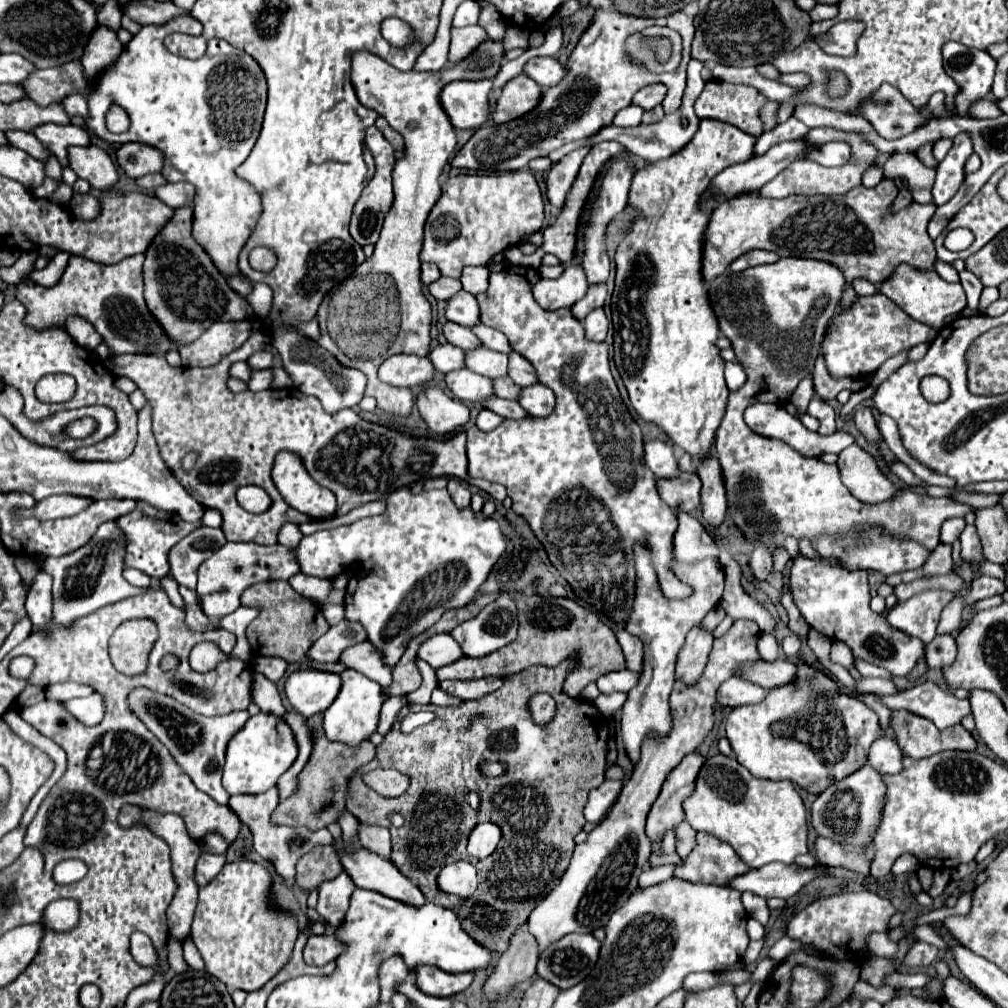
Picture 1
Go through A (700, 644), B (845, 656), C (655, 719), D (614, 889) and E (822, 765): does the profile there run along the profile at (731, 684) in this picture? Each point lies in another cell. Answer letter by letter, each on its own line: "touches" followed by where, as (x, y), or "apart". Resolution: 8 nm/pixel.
A: apart
B: apart
C: apart
D: touches (719, 686)
E: touches (752, 703)

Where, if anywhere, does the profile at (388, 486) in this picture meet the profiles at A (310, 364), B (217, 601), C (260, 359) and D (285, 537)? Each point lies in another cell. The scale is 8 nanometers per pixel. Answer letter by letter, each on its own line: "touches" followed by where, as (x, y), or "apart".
A: touches (320, 401)
B: touches (252, 542)
C: touches (255, 352)
D: touches (282, 525)

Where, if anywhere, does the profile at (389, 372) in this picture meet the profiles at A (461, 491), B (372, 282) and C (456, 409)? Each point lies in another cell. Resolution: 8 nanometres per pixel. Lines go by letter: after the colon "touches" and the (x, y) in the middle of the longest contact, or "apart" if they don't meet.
A: apart
B: touches (391, 356)
C: touches (425, 386)

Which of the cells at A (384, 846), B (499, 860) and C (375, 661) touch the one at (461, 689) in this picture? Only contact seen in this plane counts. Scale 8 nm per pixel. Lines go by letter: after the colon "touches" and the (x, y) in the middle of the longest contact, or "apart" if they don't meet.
A: apart
B: touches (485, 694)
C: apart

